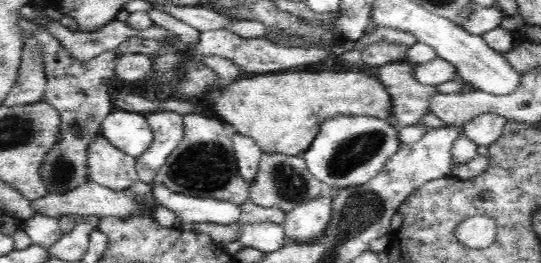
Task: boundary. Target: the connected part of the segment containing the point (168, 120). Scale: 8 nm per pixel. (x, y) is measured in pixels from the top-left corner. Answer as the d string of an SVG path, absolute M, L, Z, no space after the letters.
M157 110L145 115L153 131L153 140L135 162L138 180L153 184L160 168L183 140L183 119L176 111Z

